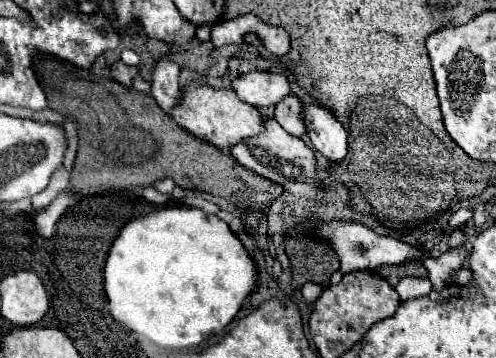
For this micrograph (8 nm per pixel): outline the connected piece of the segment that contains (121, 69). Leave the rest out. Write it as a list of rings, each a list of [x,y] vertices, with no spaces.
[[[115,62],[111,66],[111,76],[115,82],[119,82],[121,86],[125,88],[131,88],[133,86],[133,78],[139,74],[139,68],[133,68],[133,66],[127,66],[123,62]]]

